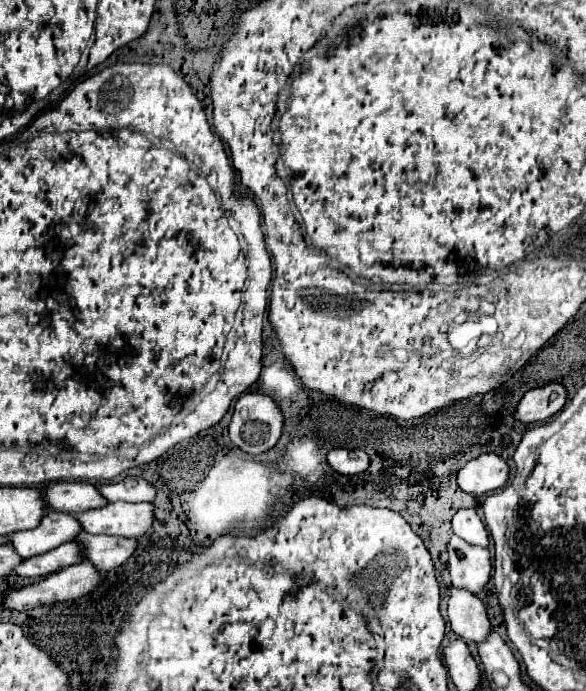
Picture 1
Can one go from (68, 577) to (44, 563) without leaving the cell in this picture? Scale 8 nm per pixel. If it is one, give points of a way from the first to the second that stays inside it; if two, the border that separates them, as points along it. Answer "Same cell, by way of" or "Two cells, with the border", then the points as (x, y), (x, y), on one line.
Two cells, with the border (36, 581), (86, 559)

